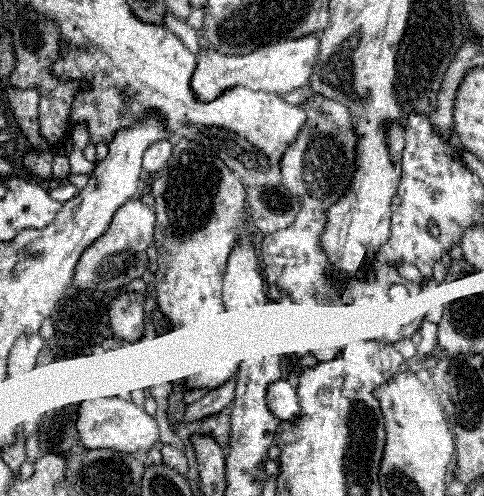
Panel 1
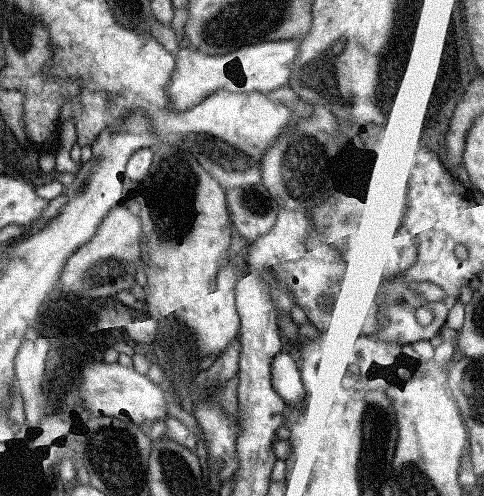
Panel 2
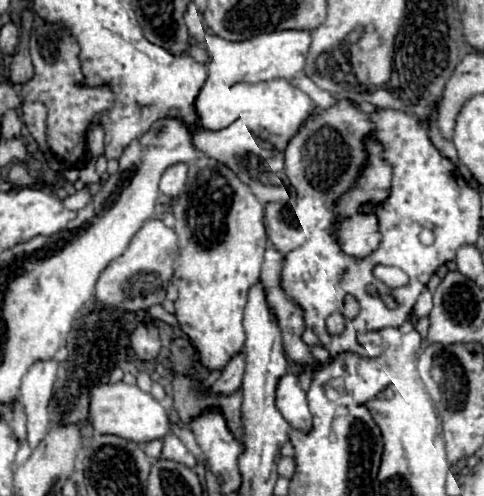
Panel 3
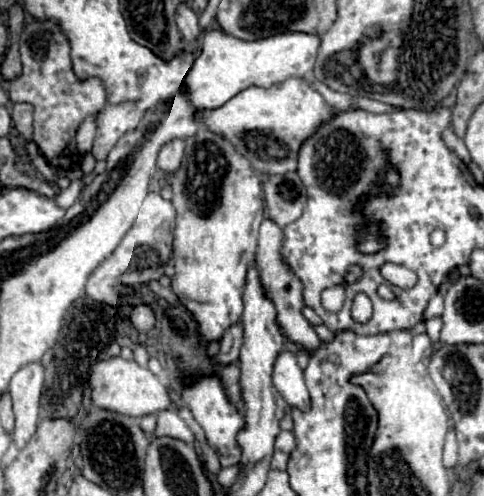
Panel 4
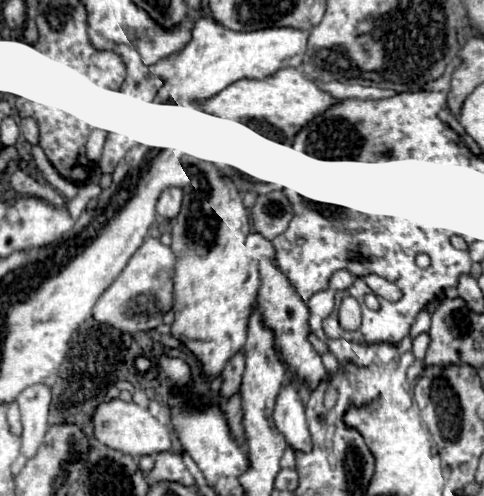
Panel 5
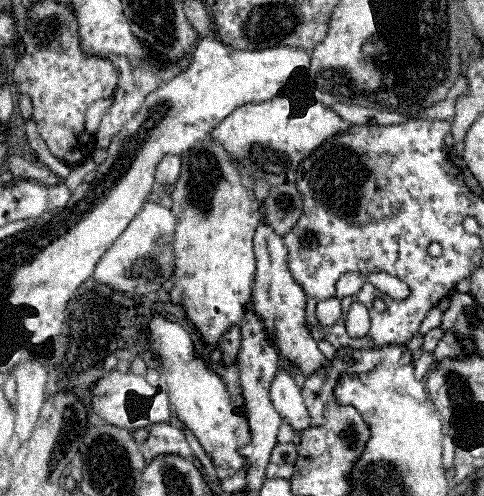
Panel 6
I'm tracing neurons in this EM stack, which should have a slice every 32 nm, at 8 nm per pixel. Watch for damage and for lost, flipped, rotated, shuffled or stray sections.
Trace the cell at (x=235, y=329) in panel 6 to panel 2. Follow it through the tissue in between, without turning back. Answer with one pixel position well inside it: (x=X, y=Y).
(x=227, y=364)

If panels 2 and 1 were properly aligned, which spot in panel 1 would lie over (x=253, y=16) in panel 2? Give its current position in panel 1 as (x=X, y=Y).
(x=272, y=16)

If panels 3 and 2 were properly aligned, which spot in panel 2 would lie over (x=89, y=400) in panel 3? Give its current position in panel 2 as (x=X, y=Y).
(x=85, y=381)

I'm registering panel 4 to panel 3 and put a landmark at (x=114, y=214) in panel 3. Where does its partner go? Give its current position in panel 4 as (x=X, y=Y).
(x=103, y=213)

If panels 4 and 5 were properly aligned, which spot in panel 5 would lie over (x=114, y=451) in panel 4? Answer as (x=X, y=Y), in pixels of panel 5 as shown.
(x=114, y=488)

